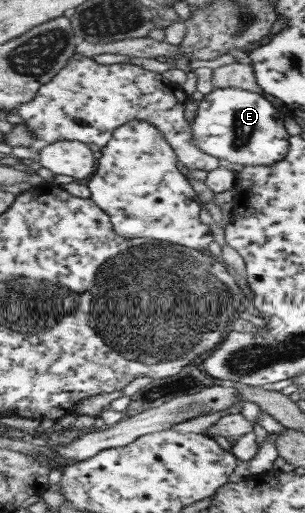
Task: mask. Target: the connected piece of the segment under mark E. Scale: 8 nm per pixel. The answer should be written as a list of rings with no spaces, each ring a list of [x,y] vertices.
[[[237,87],[214,88],[197,103],[191,135],[200,151],[221,159],[224,166],[272,165],[287,154],[289,135],[282,122],[283,116],[262,95]]]

